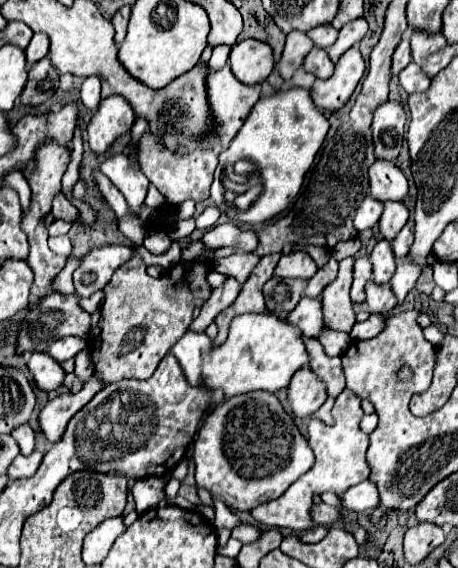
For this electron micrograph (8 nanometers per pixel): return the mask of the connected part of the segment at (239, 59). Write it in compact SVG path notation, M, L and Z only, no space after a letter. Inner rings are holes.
M245 39L237 45L233 45L229 65L233 69L233 75L239 81L243 81L247 85L263 83L275 65L273 49L263 41Z

